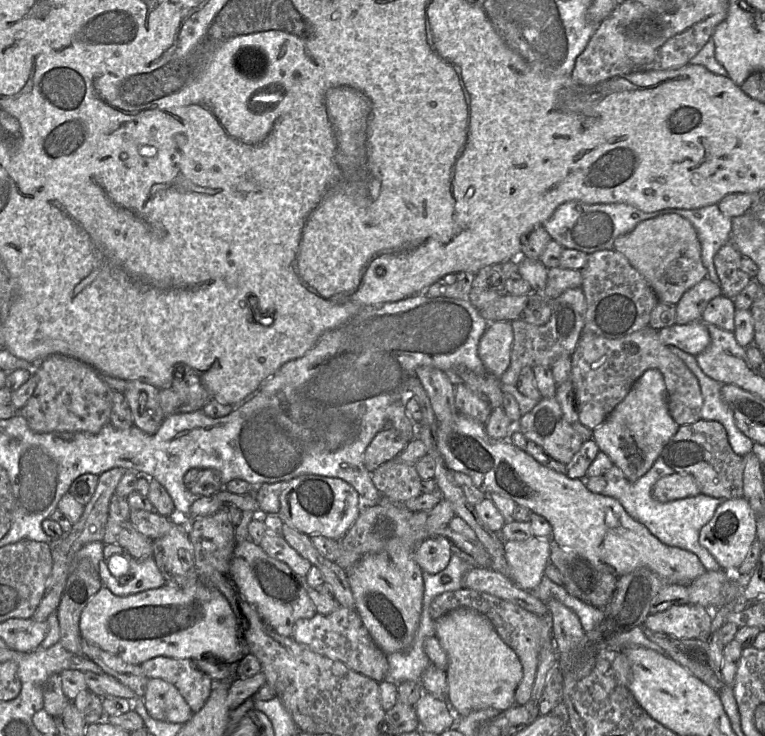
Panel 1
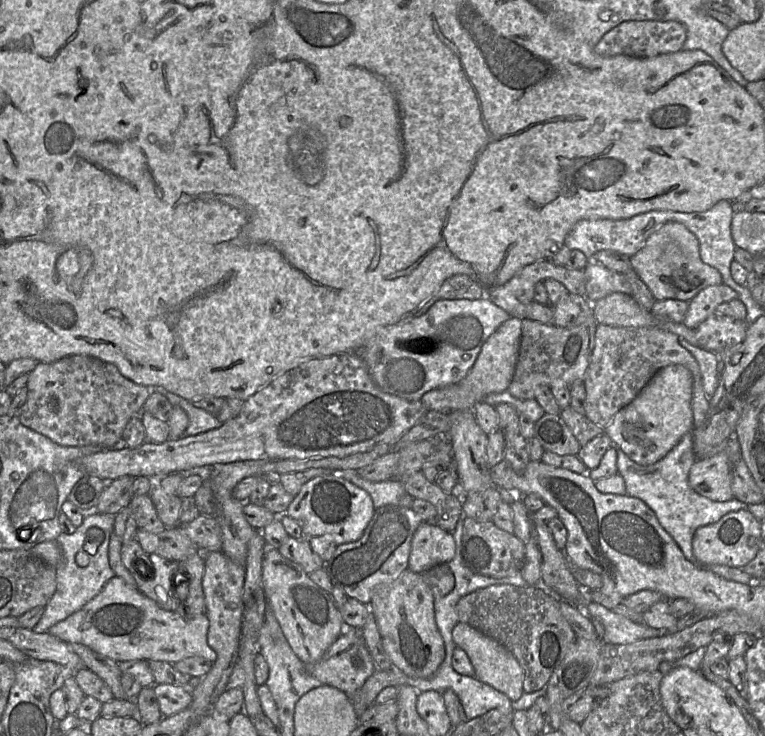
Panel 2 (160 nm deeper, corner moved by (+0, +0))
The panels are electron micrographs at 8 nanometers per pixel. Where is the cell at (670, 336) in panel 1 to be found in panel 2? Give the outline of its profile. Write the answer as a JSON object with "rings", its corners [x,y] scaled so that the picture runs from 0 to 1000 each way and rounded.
{"rings":[[[931,427],[908,446],[908,470],[940,484],[973,463],[978,440],[973,435]]]}

